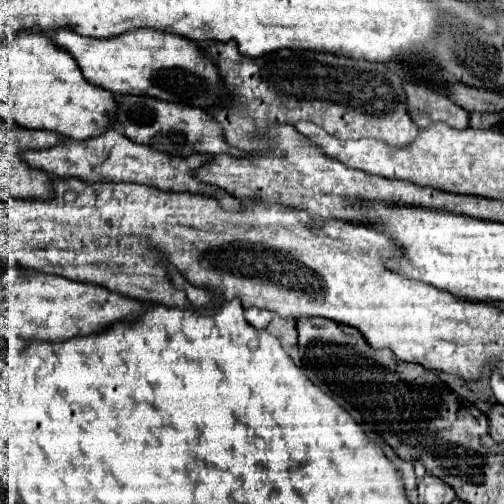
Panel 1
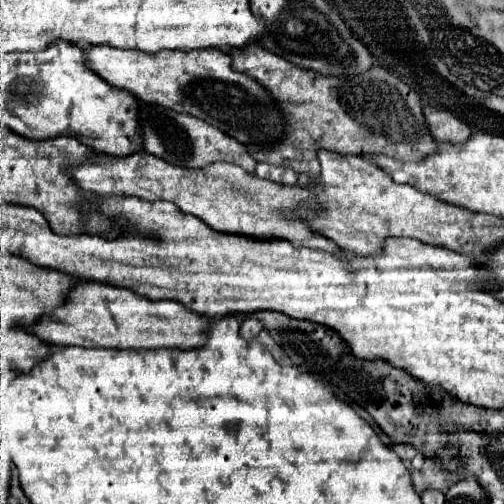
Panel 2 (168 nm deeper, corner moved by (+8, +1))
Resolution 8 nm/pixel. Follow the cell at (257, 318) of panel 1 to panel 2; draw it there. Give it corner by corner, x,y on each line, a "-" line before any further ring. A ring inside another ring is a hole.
242,319
242,323
240,323
240,335
242,335
246,341
258,337
260,331
262,331
260,321
256,321
256,319

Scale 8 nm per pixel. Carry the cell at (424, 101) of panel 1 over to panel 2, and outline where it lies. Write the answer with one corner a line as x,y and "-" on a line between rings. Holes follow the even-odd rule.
424,107
424,117
428,121
430,133
438,141
448,141
452,145
460,145
472,135
472,129
462,123
458,117
454,117
450,111

